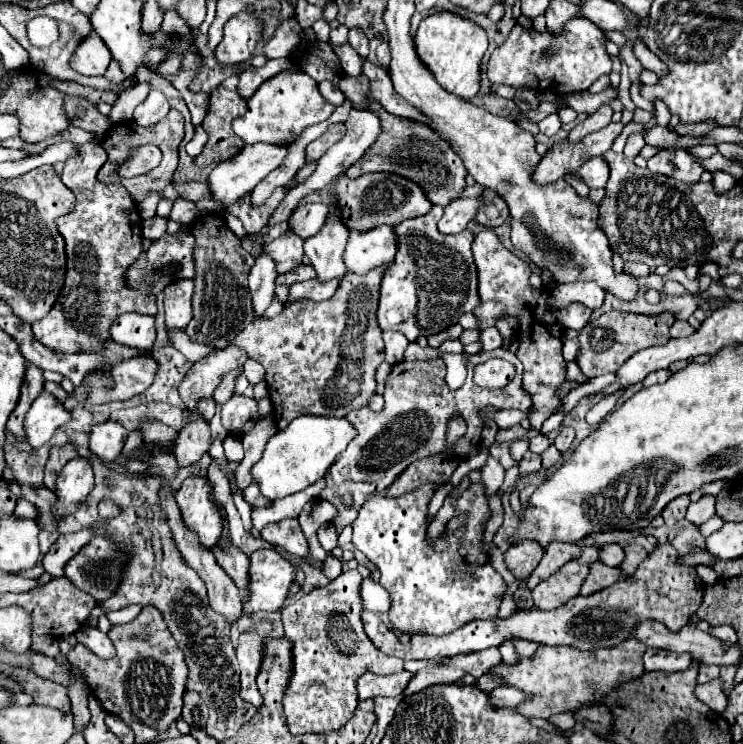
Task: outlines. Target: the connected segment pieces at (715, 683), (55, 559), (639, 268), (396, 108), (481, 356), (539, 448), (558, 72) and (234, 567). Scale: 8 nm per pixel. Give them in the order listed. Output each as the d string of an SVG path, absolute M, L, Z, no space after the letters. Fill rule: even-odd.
M712 680L708 684L696 686L696 696L698 696L698 700L708 702L710 708L716 712L722 712L726 708L726 694L722 690L720 680Z
M82 530L82 532L76 532L76 534L60 534L58 540L52 544L50 552L42 558L42 564L44 564L46 572L52 578L64 576L64 566L68 564L68 560L90 540L92 540L90 530Z
M624 260L624 272L626 274L632 274L632 276L648 276L648 266L646 264L640 264L640 262L628 262Z
M364 60L362 74L370 80L368 98L380 102L386 112L390 112L390 114L394 114L394 116L400 116L400 118L416 120L416 122L422 122L422 124L428 122L428 116L424 116L418 108L414 108L414 106L408 104L402 96L396 94L396 90L394 90L394 86L392 86L392 80L390 80L386 68L374 66L372 62Z
M478 352L466 358L466 370L468 378L458 390L450 390L444 382L446 376L446 364L436 358L436 360L424 360L424 362L398 362L392 366L392 372L386 380L386 390L384 390L384 408L380 412L372 412L370 408L356 408L346 414L348 422L356 428L356 438L348 444L344 452L340 452L338 460L328 468L324 480L326 488L320 492L320 498L338 506L338 516L332 520L336 532L340 534L342 528L350 526L356 516L360 506L364 504L366 496L370 494L382 494L394 480L400 476L412 462L426 458L426 456L436 456L442 452L448 452L454 458L464 458L472 448L476 450L476 442L480 446L480 432L484 428L480 412L488 406L494 408L516 408L526 412L532 404L530 396L522 390L520 380L522 380L522 364L516 360L512 352L508 352L506 360L514 364L516 376L510 380L506 388L500 390L488 390L480 388L472 382L472 370L476 364L486 362L494 358L494 352ZM450 416L462 416L466 420L466 434L456 440L454 446L446 448L446 422ZM350 490L356 504L352 508L344 508L342 504L342 492Z
M536 434L534 438L530 438L530 450L534 454L542 454L548 446L550 446L550 440L544 434Z
M574 18L566 22L564 30L556 36L552 32L536 32L526 30L516 24L508 36L508 40L494 50L488 62L488 78L496 84L506 84L514 88L534 88L538 92L554 92L554 94L572 94L584 92L590 88L600 76L610 74L612 58L606 52L606 38L596 24L590 20Z
M232 544L228 546L216 546L214 548L214 556L218 560L218 564L224 568L224 572L236 582L236 586L240 588L242 600L246 600L248 594L248 556L242 554L238 548L234 548Z

